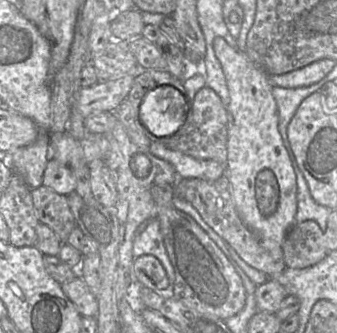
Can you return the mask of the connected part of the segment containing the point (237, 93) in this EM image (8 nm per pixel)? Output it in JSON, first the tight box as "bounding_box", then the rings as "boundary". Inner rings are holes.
{"bounding_box":[206,38,297,245],"boundary":[[[223,38],[213,40],[215,63],[206,75],[206,86],[220,97],[228,115],[227,159],[225,176],[230,184],[236,208],[244,222],[260,237],[281,245],[288,230],[296,222],[297,212],[297,174],[296,164],[290,147],[286,147],[279,132],[279,116],[275,98],[267,74],[257,66],[245,51],[229,46]],[[218,62],[220,72],[226,81],[226,89],[218,81]]]}

